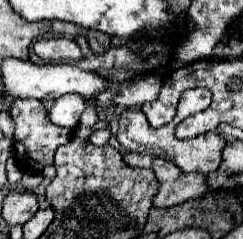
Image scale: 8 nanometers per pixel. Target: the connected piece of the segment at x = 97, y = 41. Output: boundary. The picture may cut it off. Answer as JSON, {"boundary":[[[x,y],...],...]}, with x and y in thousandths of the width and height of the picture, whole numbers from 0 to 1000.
{"boundary":[[[354,121],[354,163],[370,172],[370,197],[387,222],[428,222],[453,197],[453,146]]]}

